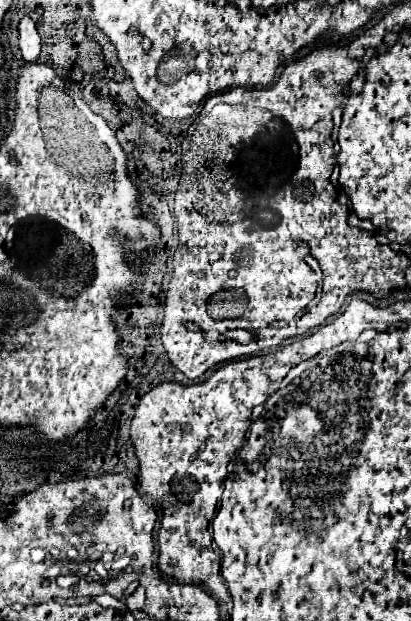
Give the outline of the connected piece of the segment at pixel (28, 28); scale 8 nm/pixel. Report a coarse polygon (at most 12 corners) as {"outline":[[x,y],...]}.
{"outline":[[24,16],[18,24],[18,46],[26,62],[38,60],[40,36]]}

